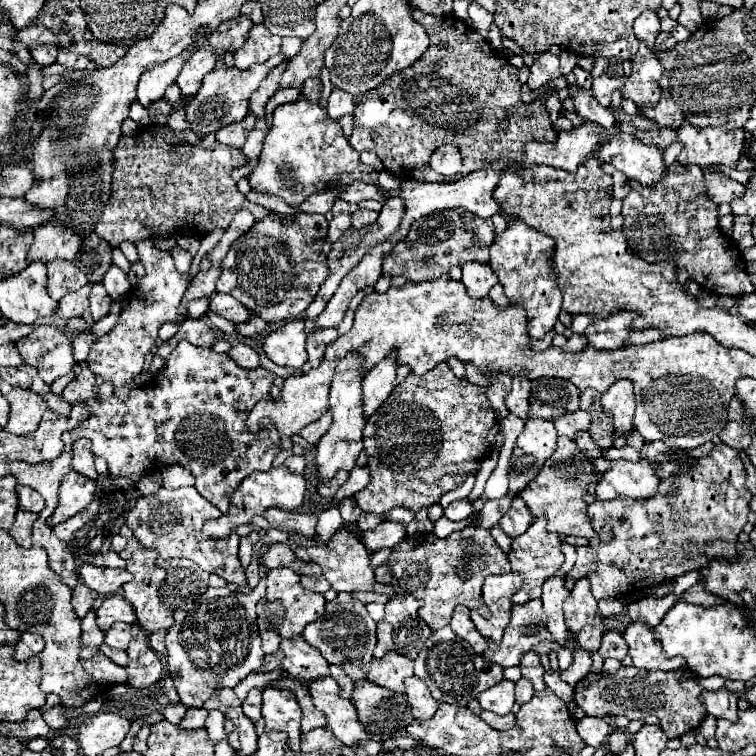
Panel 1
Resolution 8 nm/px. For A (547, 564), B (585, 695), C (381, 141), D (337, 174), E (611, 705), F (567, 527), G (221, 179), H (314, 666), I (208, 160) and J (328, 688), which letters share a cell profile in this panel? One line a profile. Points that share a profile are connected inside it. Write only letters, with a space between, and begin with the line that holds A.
A
B E
C
D
F
G I
H
J

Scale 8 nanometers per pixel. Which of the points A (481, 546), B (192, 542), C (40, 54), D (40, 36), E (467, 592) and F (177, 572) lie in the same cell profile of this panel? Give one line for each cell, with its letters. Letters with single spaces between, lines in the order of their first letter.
A E
B
C
D
F

